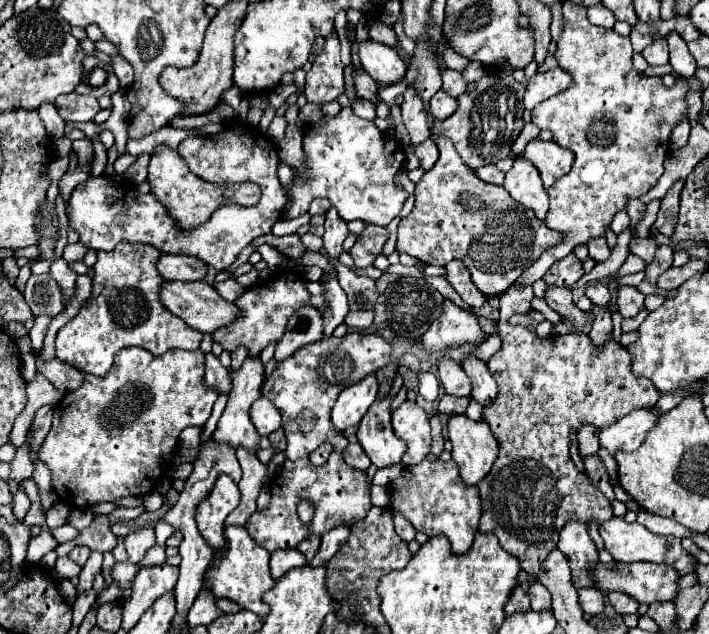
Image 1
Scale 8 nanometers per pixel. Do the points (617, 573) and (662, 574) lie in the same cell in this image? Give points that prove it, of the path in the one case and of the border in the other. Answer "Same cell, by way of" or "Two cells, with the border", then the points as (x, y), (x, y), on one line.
Same cell, by way of (637, 582)

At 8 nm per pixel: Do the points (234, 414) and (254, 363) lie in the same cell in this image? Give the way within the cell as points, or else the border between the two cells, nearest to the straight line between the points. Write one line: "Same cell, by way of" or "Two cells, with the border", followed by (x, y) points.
Same cell, by way of (240, 388)

